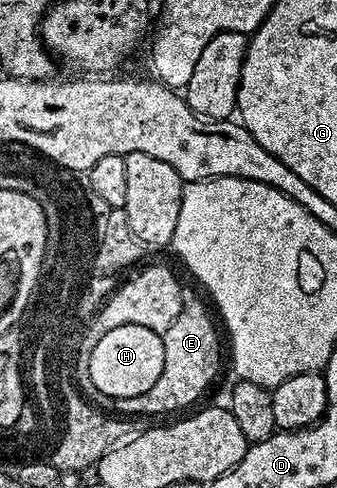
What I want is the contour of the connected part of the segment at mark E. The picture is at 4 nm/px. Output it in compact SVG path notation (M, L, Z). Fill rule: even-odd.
M190 289L182 290L182 301L184 304L178 317L174 317L170 329L162 332L164 360L162 373L158 373L158 381L154 381L154 385L150 385L146 393L129 399L114 399L106 403L108 407L123 408L124 411L138 411L144 417L168 415L171 411L180 411L183 407L190 406L208 386L207 391L217 382L216 374L220 371L222 335L221 332L220 335L216 332L216 327L212 324L213 312L211 310L208 312L204 308L203 301Z

